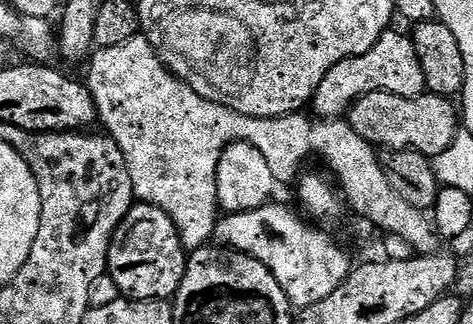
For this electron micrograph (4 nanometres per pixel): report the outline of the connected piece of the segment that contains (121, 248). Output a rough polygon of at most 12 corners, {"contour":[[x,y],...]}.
{"contour":[[134,203],[107,274],[122,297],[169,300],[187,249],[159,206]]}

